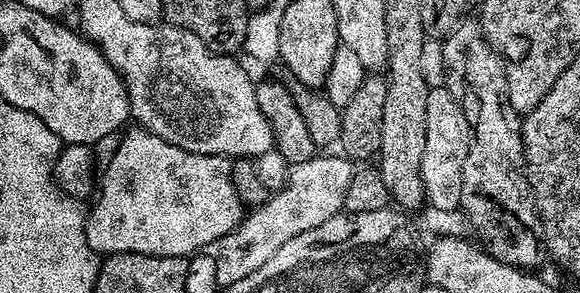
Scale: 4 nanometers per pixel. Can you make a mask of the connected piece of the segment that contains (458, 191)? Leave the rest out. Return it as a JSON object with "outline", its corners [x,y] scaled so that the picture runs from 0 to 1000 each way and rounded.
{"outline":[[[781,317],[774,341],[736,341],[736,481],[724,587],[741,706],[790,720],[797,676],[797,567],[809,522],[810,444],[795,345]]]}

